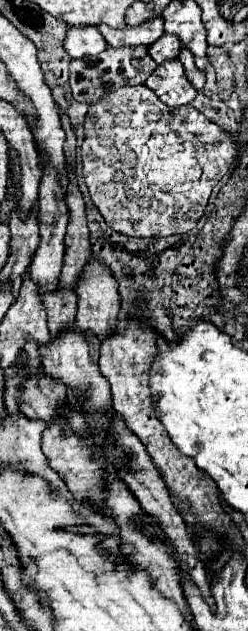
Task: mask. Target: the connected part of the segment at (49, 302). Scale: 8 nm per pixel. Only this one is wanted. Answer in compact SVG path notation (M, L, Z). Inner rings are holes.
M55 291L51 295L43 295L43 305L47 311L47 323L51 335L61 335L69 327L75 325L77 315L77 295L73 291Z

